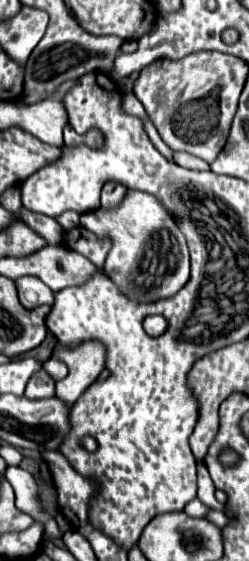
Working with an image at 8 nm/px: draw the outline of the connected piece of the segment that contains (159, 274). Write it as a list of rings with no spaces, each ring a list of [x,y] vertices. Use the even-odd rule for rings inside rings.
[[[128,191],[116,209],[96,209],[80,217],[80,225],[112,243],[102,271],[128,299],[156,301],[180,291],[190,277],[190,255],[184,233],[170,211],[152,195]]]

